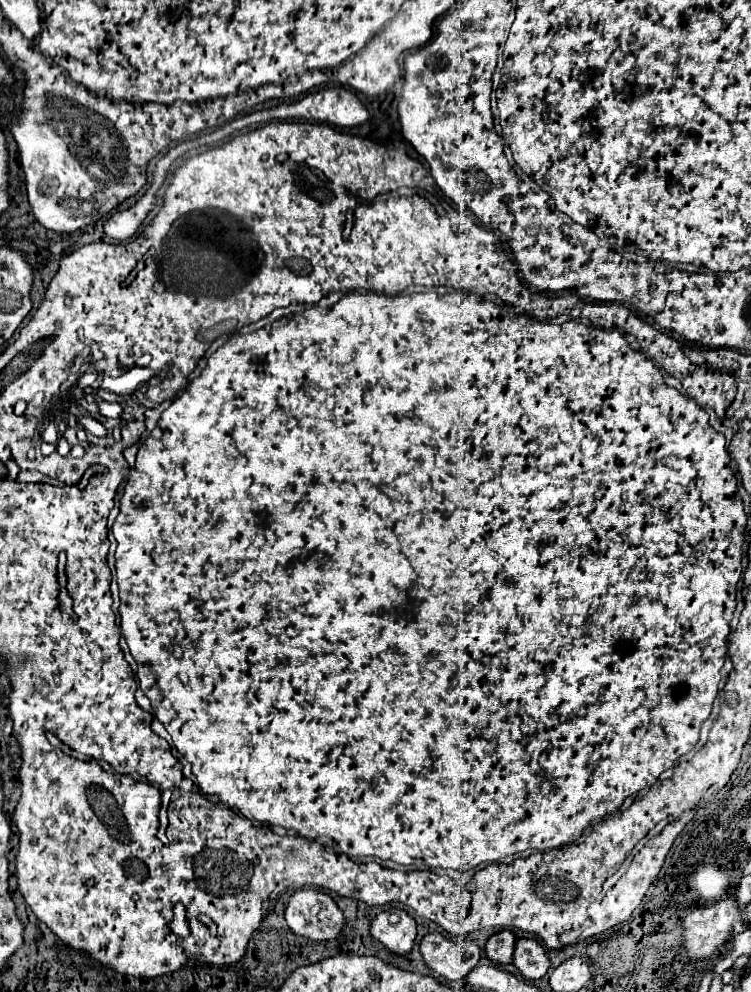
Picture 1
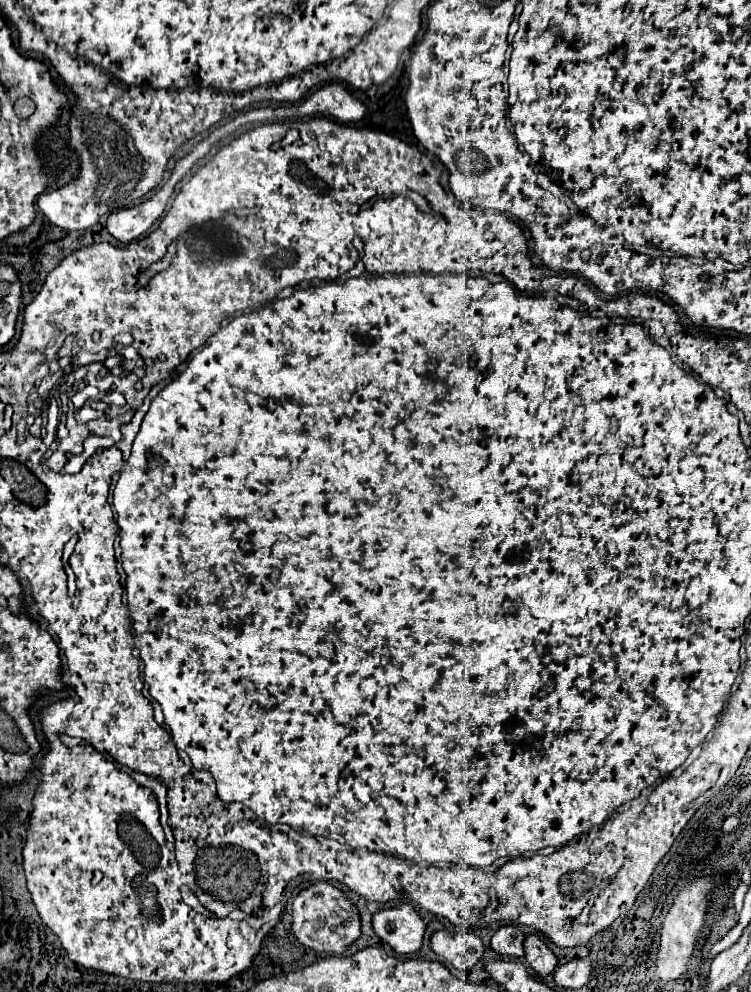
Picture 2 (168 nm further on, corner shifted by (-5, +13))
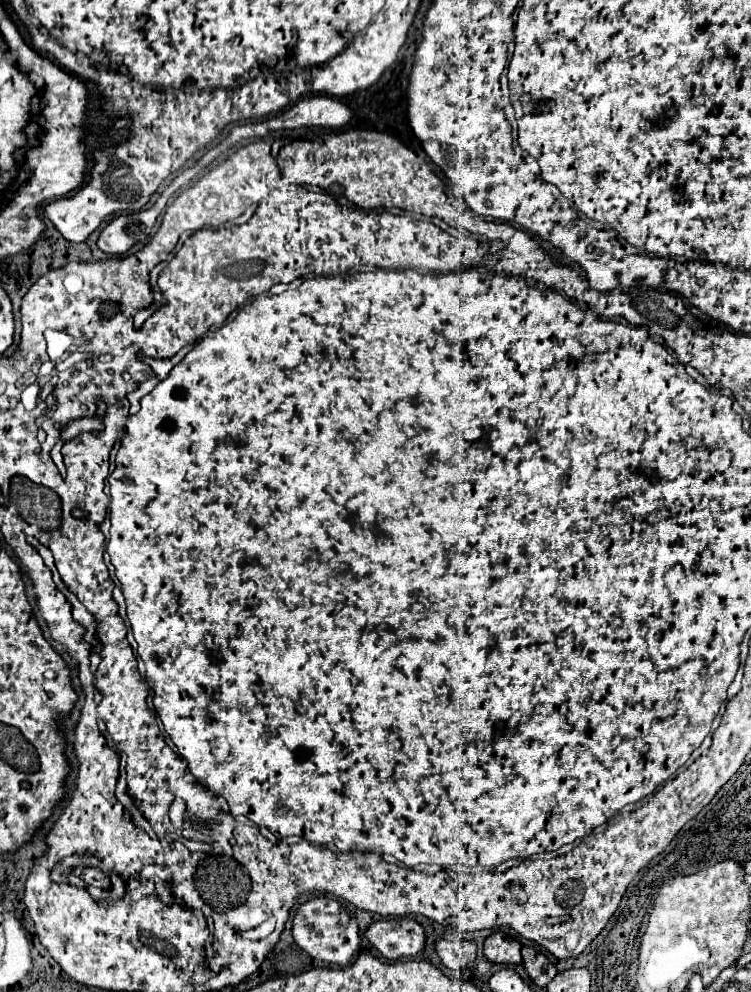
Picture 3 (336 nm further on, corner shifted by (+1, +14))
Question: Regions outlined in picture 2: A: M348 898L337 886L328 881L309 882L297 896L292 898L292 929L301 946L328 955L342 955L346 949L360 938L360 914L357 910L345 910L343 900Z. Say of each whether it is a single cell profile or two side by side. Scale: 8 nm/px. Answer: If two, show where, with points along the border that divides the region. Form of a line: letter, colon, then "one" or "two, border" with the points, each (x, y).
A: one

